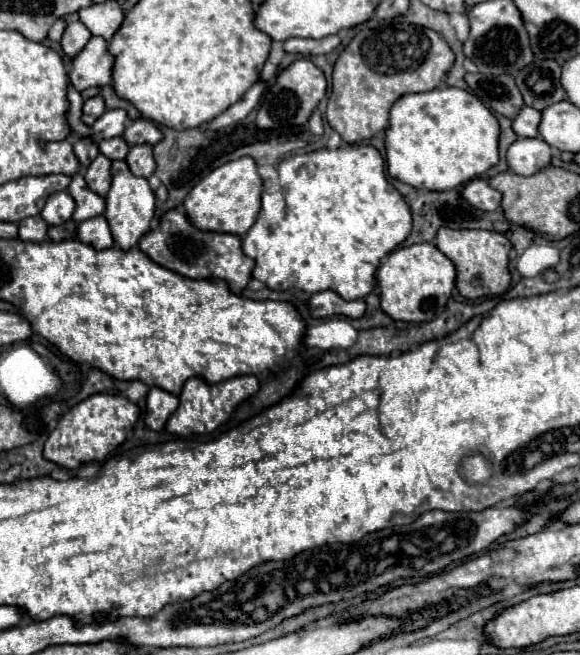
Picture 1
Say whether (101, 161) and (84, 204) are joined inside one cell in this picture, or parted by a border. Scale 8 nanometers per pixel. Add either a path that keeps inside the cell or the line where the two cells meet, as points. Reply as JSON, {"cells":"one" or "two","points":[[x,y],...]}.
{"cells":"two","points":[[83,173],[85,181],[87,182],[87,187],[93,193],[97,193],[97,195],[100,195],[101,197],[105,198]]}

